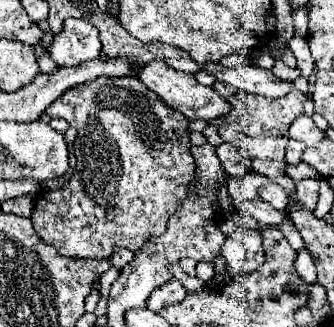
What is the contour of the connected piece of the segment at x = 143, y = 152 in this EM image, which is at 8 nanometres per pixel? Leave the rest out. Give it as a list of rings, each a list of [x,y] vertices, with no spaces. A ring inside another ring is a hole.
[[[111,78],[79,84],[59,96],[45,114],[65,118],[77,130],[73,146],[77,164],[67,186],[37,192],[31,222],[39,238],[67,258],[109,258],[115,244],[137,252],[147,236],[163,234],[169,216],[187,198],[187,188],[195,178],[195,158],[191,156],[189,130],[185,130],[183,116],[159,100],[139,78],[129,78],[129,84],[111,82]]]

